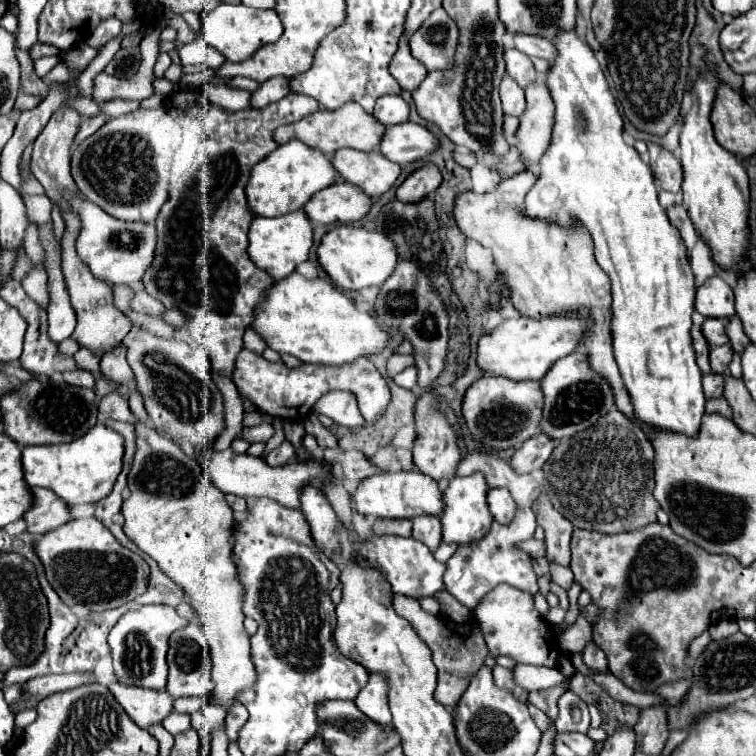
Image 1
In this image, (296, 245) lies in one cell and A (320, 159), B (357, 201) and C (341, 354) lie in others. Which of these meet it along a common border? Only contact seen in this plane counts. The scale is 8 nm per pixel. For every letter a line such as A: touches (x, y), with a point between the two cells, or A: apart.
A: touches (279, 215)
B: touches (308, 217)
C: touches (286, 277)

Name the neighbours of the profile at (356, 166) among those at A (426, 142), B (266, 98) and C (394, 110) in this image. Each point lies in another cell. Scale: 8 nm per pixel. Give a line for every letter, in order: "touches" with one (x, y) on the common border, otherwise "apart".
A: touches (387, 158)
B: apart
C: apart

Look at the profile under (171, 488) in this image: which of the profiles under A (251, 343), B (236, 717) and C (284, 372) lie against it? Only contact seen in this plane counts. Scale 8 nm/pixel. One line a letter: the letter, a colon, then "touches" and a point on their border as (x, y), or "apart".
A: apart
B: touches (231, 705)
C: apart

